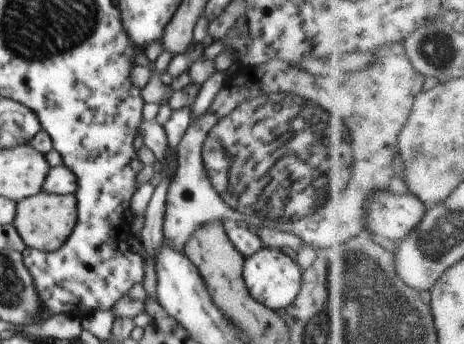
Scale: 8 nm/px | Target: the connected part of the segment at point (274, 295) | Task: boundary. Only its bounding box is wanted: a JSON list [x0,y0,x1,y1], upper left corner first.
[243,247,304,310]

